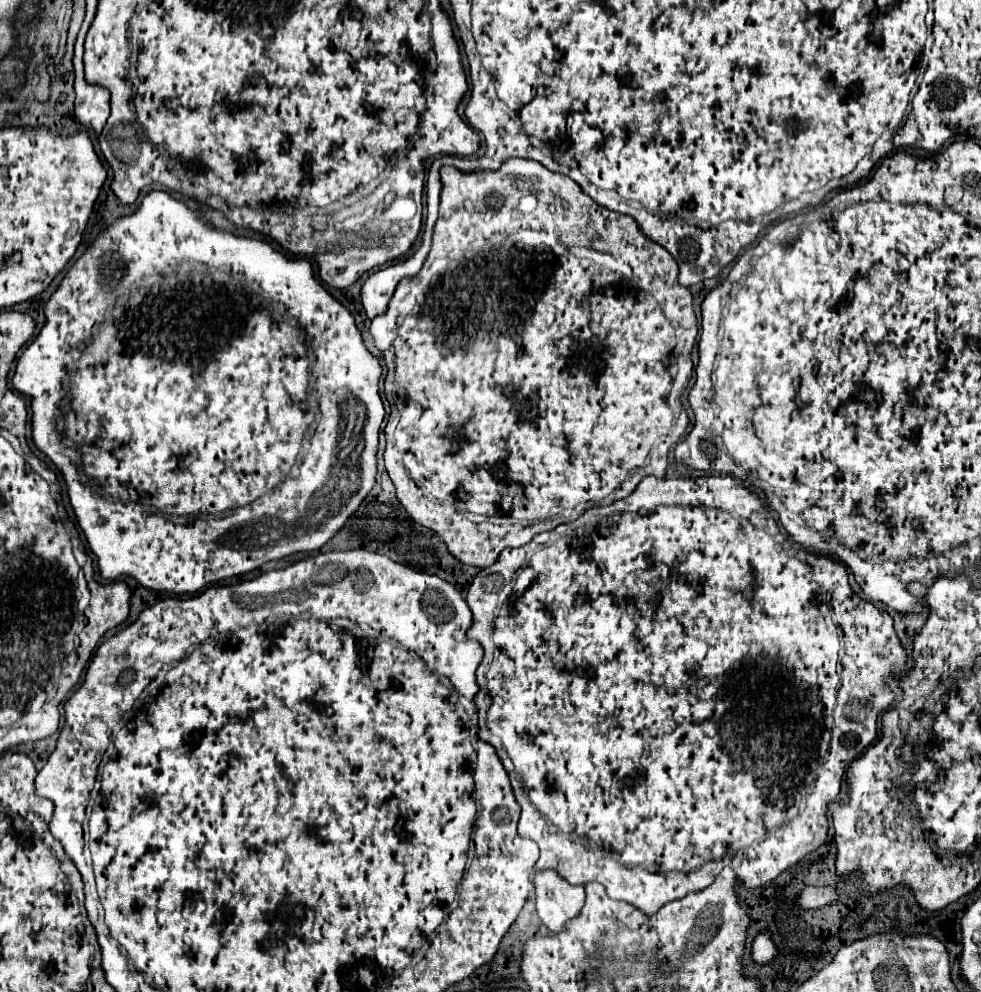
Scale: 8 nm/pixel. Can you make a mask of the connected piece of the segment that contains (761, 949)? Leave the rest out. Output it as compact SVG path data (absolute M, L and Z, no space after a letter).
M767 931L759 933L753 941L753 949L751 949L751 957L755 963L771 963L777 955L777 947L771 939L771 935Z

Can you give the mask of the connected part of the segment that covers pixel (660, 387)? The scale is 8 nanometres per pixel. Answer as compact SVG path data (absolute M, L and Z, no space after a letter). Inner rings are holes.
M507 159L495 171L477 169L471 173L443 165L439 169L439 175L441 175L441 185L443 185L439 217L437 217L437 223L433 229L433 245L431 245L431 251L427 255L423 269L417 273L415 279L403 279L397 285L385 315L379 315L377 319L371 321L371 335L375 339L377 349L383 353L387 363L391 363L393 357L397 363L395 379L393 379L393 398L388 395L389 402L394 402L395 399L395 406L392 409L397 412L391 412L384 430L387 444L385 467L387 467L389 479L395 485L395 495L397 495L399 503L403 505L403 509L407 511L407 515L415 523L431 529L447 545L447 551L455 559L459 559L463 565L485 569L497 561L497 557L503 549L521 547L521 545L529 543L537 533L547 531L547 525L543 519L553 519L553 517L565 515L567 511L573 511L581 503L597 503L597 501L605 499L629 477L629 473L633 469L643 467L643 463L644 466L649 465L649 471L655 477L664 477L668 466L669 450L684 437L689 425L688 414L682 405L675 403L676 419L675 413L671 409L673 403L669 405L669 393L671 393L675 375L679 371L677 359L673 359L673 355L675 355L677 341L683 341L679 345L689 347L689 353L691 353L691 347L697 337L697 321L695 321L695 313L691 309L693 307L691 291L689 291L689 287L683 287L683 285L677 287L677 263L667 253L667 249L663 249L653 239L645 237L633 217L623 215L623 213L615 213L615 211L609 211L609 209L597 205L569 177L561 177L561 173L551 173L545 167L541 167L537 161L525 161L525 159ZM570 219L571 224L577 219L581 226L582 219L593 219L593 231L587 235L590 240L593 240L590 246L594 245L595 250L589 250L587 253L589 253L589 258L594 258L596 263L589 261L589 259L577 259L575 255L571 255L567 247L575 245L570 242L553 247L554 244L561 244L561 228L567 228L567 222ZM637 283L645 285L643 289L647 289L647 291L641 291L641 287L637 287ZM395 447L401 453L401 461L395 455ZM539 455L541 455L541 465L537 461ZM527 521L539 521L539 523L531 523L527 527L497 525L497 523L527 523Z

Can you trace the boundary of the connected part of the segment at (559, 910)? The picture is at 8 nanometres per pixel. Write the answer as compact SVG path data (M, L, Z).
M545 869L535 873L535 899L541 923L553 931L563 931L565 921L579 915L585 903L585 889L567 883L557 871Z

